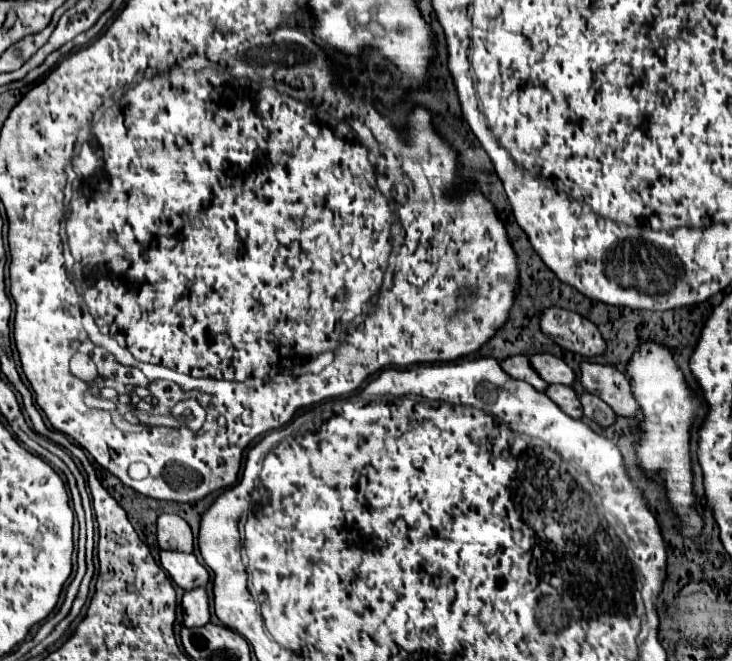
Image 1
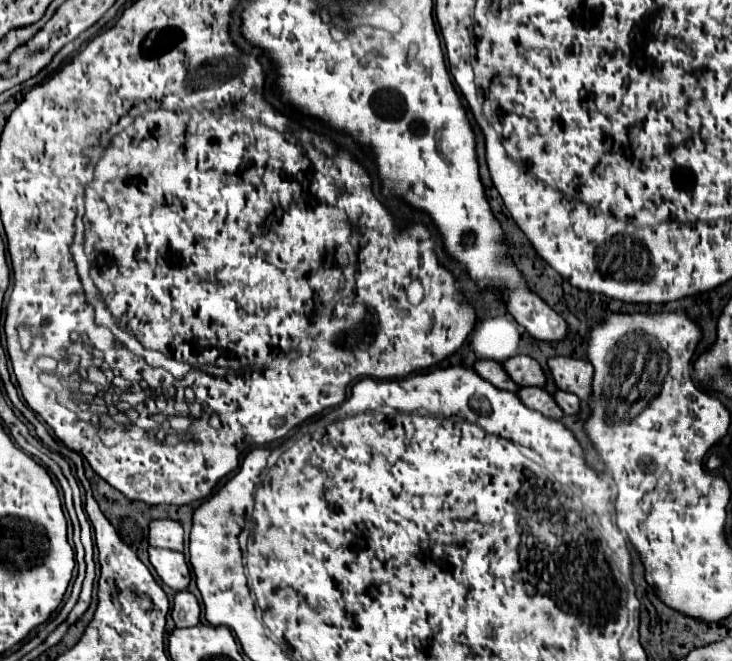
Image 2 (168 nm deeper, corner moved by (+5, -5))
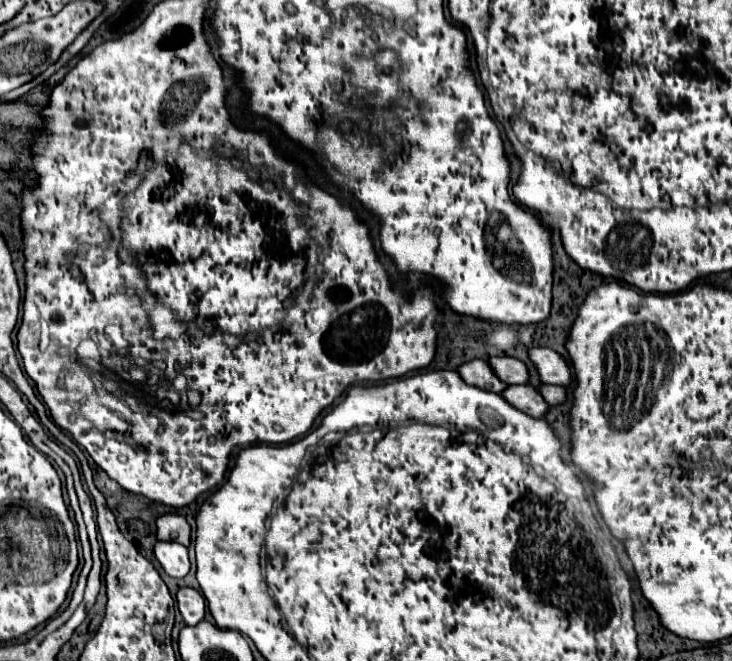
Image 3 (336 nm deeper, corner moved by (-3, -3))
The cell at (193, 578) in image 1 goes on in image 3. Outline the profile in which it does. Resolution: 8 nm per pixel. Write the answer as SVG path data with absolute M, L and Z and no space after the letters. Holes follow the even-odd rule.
M157 542L155 558L163 566L163 570L173 578L183 578L189 572L189 556L187 548L177 542Z

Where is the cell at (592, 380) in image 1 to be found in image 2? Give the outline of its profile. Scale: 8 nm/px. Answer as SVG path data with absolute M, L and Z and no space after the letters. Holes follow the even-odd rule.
M557 356L549 360L551 374L559 390L577 394L583 402L593 402L593 366L587 360Z

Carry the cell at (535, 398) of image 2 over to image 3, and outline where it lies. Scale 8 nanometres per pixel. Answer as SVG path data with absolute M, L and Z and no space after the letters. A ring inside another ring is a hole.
M523 384L523 386L507 386L501 394L511 406L515 406L517 410L533 416L533 418L541 418L547 410L549 410L549 404L545 404L543 396L539 396L539 392L529 386L529 384Z

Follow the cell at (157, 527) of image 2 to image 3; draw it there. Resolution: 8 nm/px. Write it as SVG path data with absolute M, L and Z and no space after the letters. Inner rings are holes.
M163 514L157 518L157 540L173 540L189 546L191 526L179 514Z

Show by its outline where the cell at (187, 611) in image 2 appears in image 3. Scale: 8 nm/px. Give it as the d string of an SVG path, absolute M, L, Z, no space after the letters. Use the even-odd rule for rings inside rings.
M179 588L177 606L189 626L195 626L205 616L205 598L193 588Z

